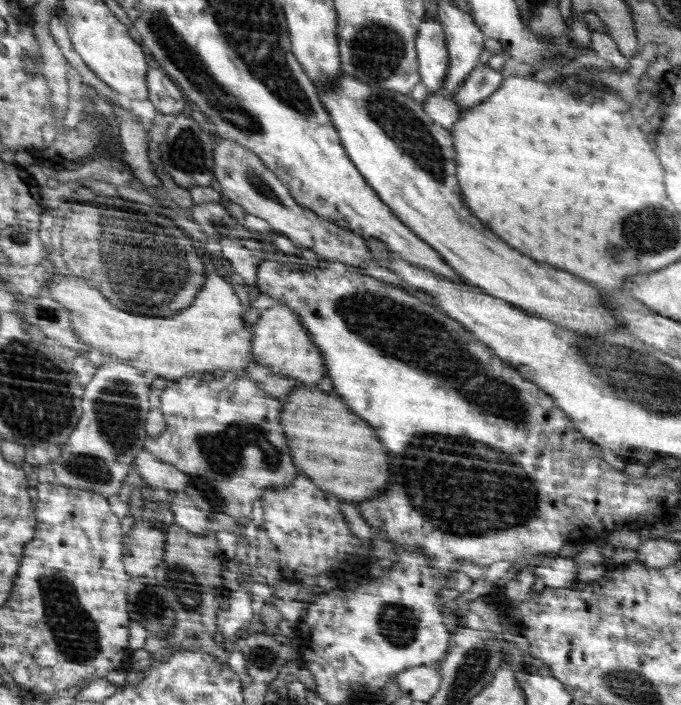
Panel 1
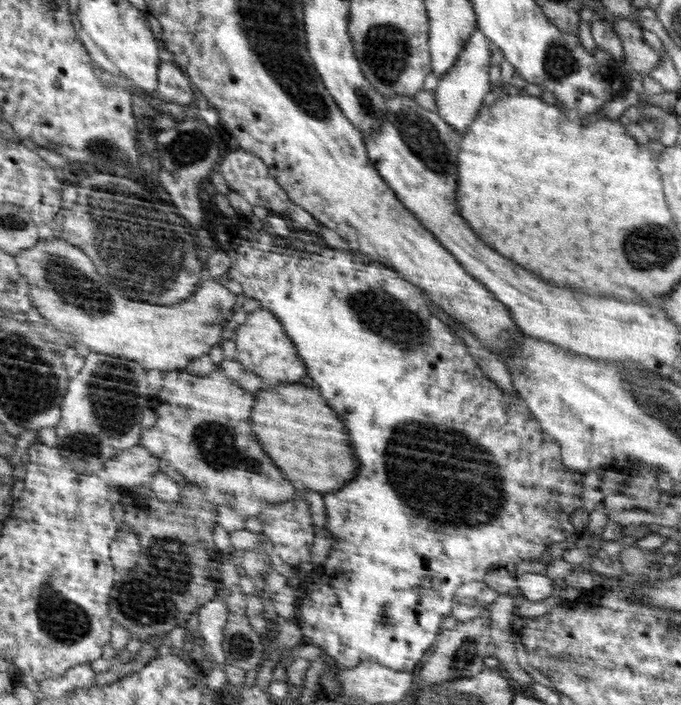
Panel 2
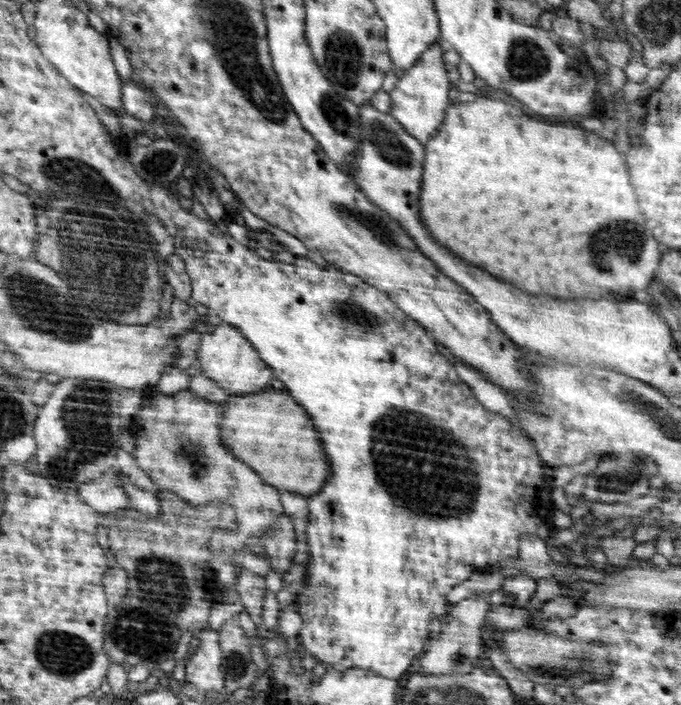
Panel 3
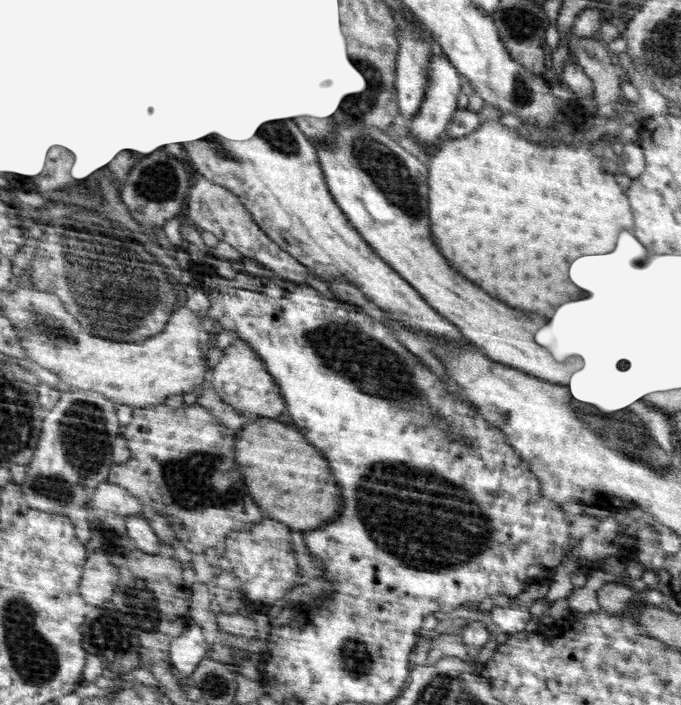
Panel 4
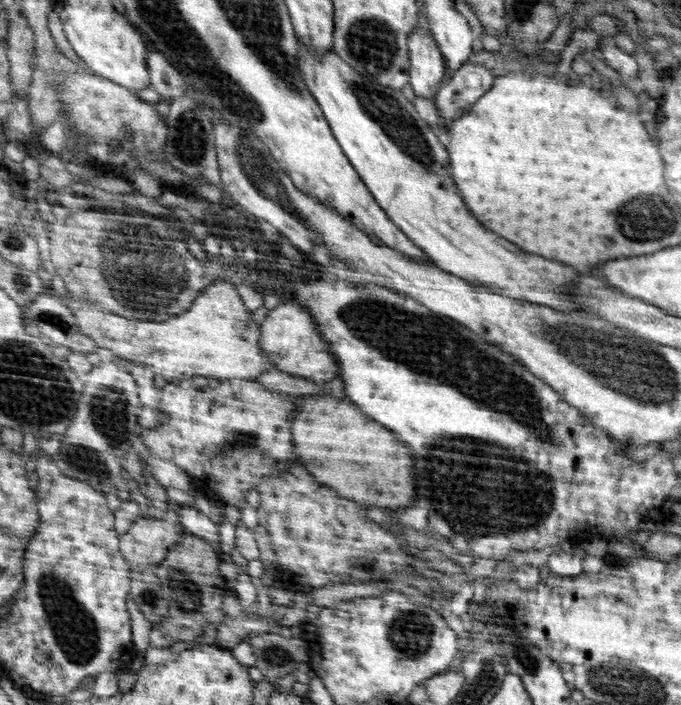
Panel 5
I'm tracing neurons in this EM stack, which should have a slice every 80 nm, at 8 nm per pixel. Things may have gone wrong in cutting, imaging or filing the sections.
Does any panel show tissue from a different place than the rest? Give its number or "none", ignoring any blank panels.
none

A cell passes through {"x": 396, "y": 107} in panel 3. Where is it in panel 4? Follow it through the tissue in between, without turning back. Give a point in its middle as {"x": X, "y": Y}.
{"x": 433, "y": 122}

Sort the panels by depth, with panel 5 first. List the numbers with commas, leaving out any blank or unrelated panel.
5, 1, 4, 2, 3

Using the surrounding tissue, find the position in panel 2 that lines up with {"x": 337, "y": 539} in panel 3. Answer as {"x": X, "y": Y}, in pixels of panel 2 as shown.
{"x": 347, "y": 533}

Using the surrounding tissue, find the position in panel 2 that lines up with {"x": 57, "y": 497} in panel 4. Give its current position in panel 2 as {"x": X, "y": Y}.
{"x": 87, "y": 459}

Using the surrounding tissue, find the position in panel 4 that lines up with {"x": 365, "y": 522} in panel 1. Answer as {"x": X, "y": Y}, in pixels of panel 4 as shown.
{"x": 327, "y": 555}

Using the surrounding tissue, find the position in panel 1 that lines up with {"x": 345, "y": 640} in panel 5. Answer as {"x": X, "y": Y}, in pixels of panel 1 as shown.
{"x": 332, "y": 636}

